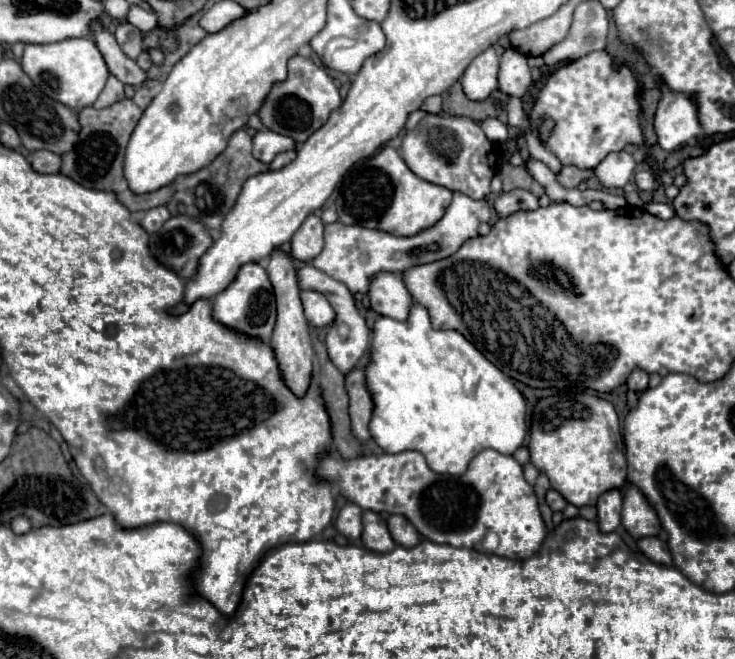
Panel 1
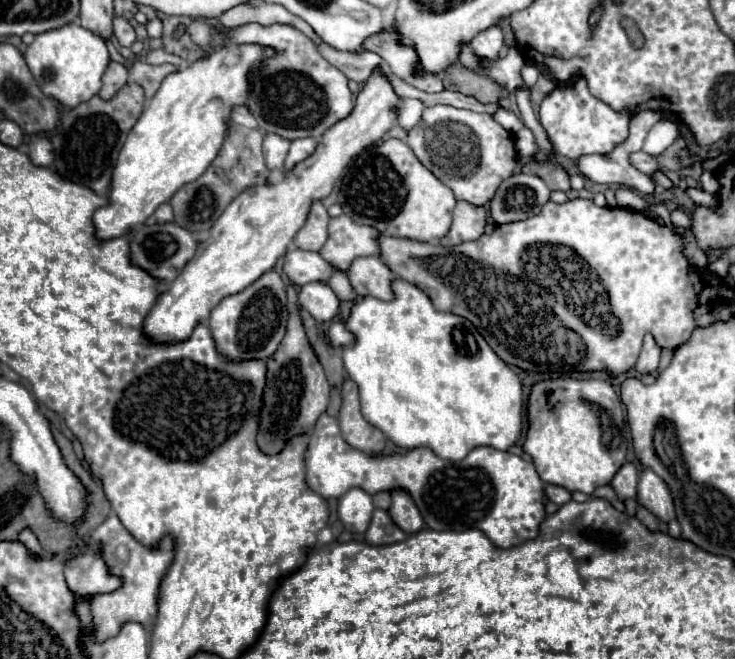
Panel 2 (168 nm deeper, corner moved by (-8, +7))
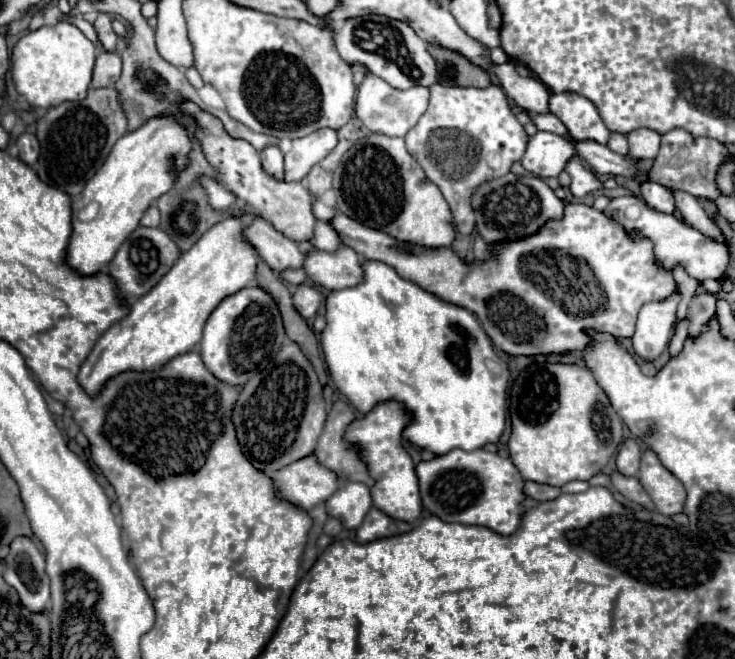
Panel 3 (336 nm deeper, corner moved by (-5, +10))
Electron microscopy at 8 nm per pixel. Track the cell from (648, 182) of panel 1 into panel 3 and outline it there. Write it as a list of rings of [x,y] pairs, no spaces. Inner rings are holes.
[[[613,134],[607,146],[609,146],[613,152],[617,152],[617,154],[623,154],[623,156],[629,154],[629,144],[627,144],[627,136],[625,136],[625,134]]]

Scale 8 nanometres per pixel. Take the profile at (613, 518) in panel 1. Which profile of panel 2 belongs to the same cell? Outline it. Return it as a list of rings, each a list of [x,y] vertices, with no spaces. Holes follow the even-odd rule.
[[[626,461],[614,475],[612,487],[618,493],[618,497],[624,501],[628,497],[636,497],[636,485],[638,485],[638,467]]]

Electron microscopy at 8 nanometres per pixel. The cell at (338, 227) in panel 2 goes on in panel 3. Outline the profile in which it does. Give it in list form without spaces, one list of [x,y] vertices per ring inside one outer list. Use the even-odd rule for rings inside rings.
[[[319,220],[319,222],[315,224],[315,236],[313,236],[311,244],[313,244],[317,250],[337,252],[337,248],[341,246],[341,240],[339,240],[339,234],[337,234],[337,230],[333,228],[331,222]]]

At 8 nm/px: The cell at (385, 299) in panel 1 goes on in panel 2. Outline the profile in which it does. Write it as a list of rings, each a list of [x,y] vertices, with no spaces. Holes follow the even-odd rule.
[[[376,255],[354,259],[354,263],[346,269],[346,277],[348,277],[352,289],[356,291],[356,295],[360,295],[360,297],[372,295],[372,297],[378,297],[384,301],[392,299],[390,283],[392,283],[392,279],[396,279],[396,275]]]

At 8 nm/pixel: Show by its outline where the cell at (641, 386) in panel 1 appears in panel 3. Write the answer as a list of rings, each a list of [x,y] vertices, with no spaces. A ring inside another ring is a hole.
[[[673,294],[665,302],[645,304],[637,318],[637,328],[633,334],[633,350],[639,358],[653,362],[669,346],[673,338],[675,308],[681,300],[681,294]]]

